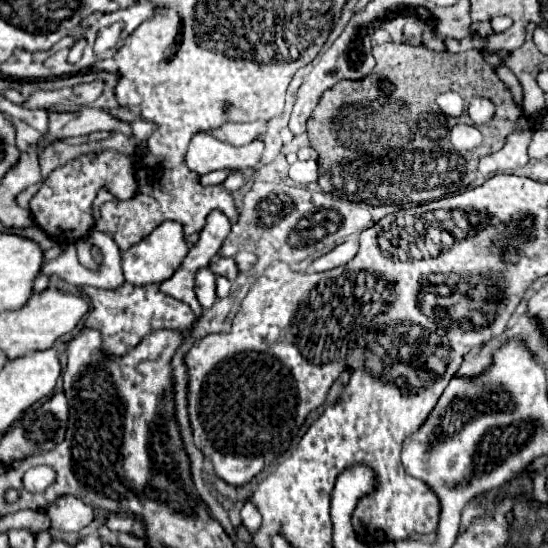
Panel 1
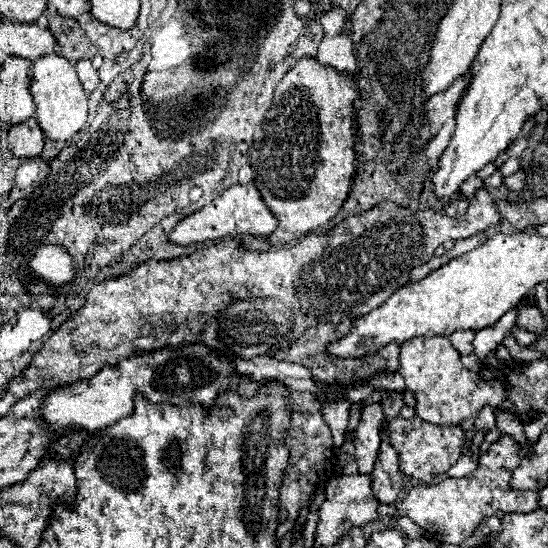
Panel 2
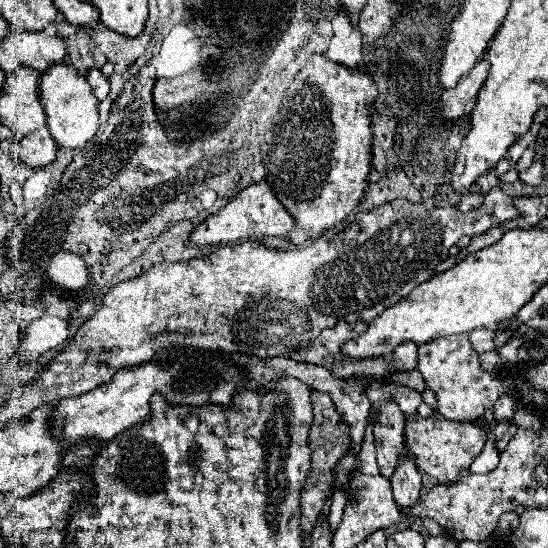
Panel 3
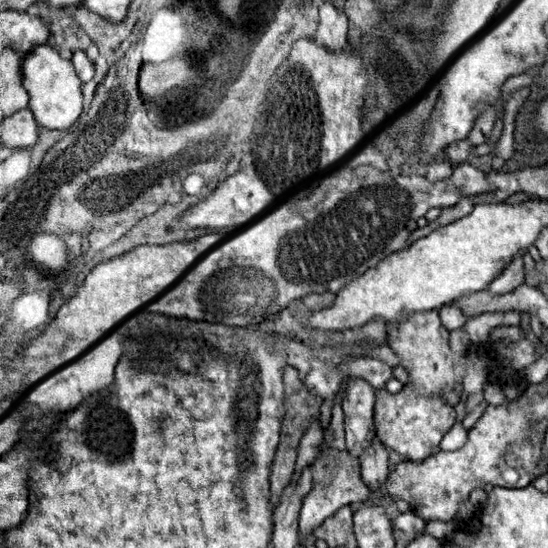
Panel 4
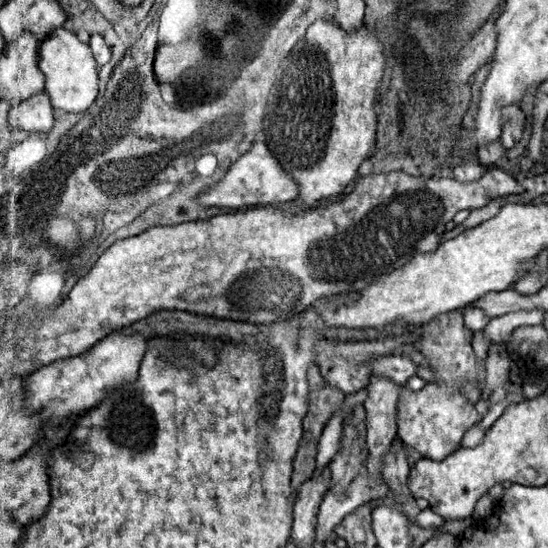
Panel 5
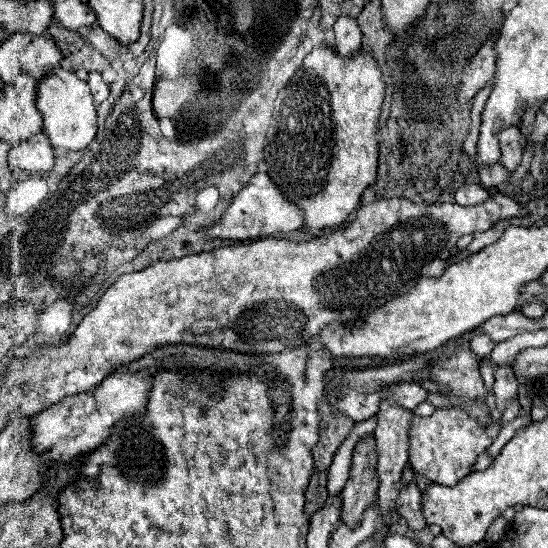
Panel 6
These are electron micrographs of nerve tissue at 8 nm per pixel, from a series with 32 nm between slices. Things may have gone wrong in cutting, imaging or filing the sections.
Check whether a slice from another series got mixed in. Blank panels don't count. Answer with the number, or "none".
1

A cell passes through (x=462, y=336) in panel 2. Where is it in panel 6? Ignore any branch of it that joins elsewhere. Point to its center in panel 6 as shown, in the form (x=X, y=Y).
(x=482, y=347)

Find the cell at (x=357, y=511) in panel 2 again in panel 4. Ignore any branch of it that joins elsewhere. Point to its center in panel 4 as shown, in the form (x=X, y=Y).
(x=345, y=488)

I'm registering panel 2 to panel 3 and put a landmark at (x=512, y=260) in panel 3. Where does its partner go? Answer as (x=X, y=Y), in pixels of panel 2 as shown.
(x=497, y=264)

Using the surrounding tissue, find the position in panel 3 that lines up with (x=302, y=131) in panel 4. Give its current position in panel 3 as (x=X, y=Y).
(x=314, y=141)

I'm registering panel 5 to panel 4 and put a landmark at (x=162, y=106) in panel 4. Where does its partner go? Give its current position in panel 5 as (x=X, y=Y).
(x=177, y=87)

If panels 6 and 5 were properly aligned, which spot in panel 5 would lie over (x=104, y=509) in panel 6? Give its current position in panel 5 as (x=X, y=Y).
(x=92, y=472)

